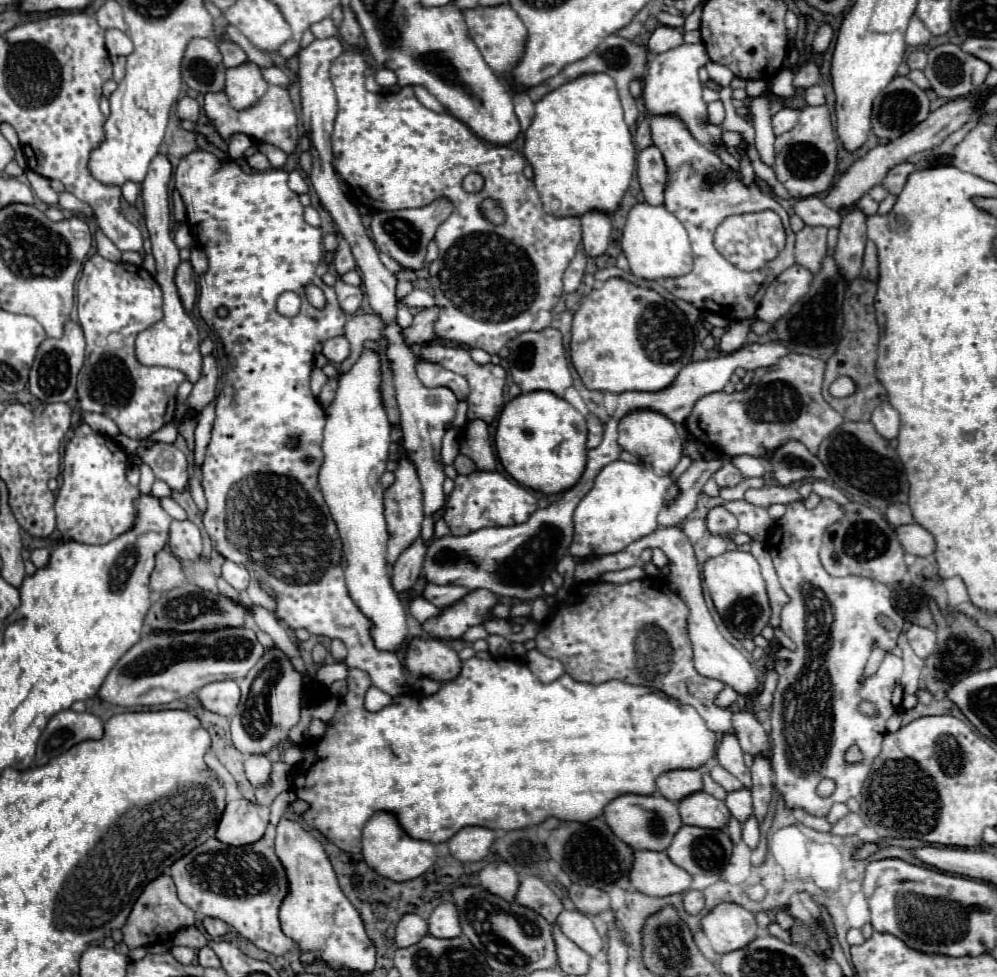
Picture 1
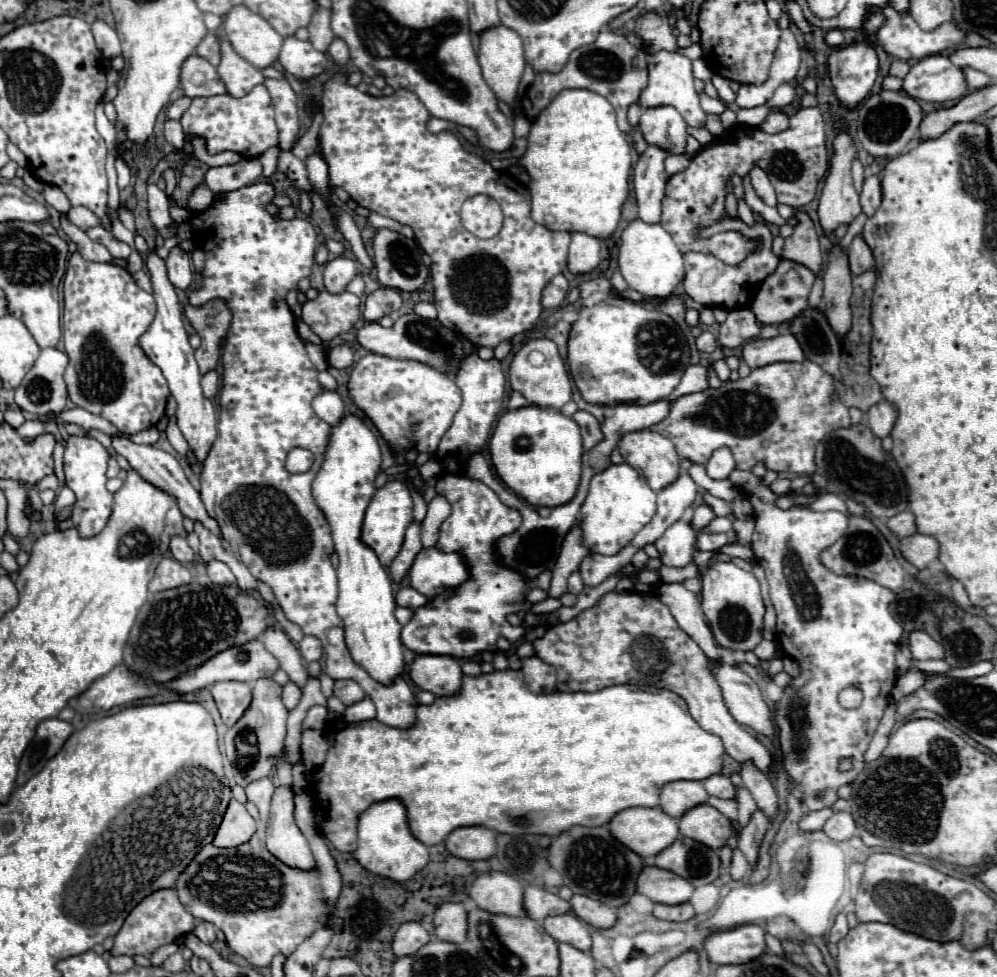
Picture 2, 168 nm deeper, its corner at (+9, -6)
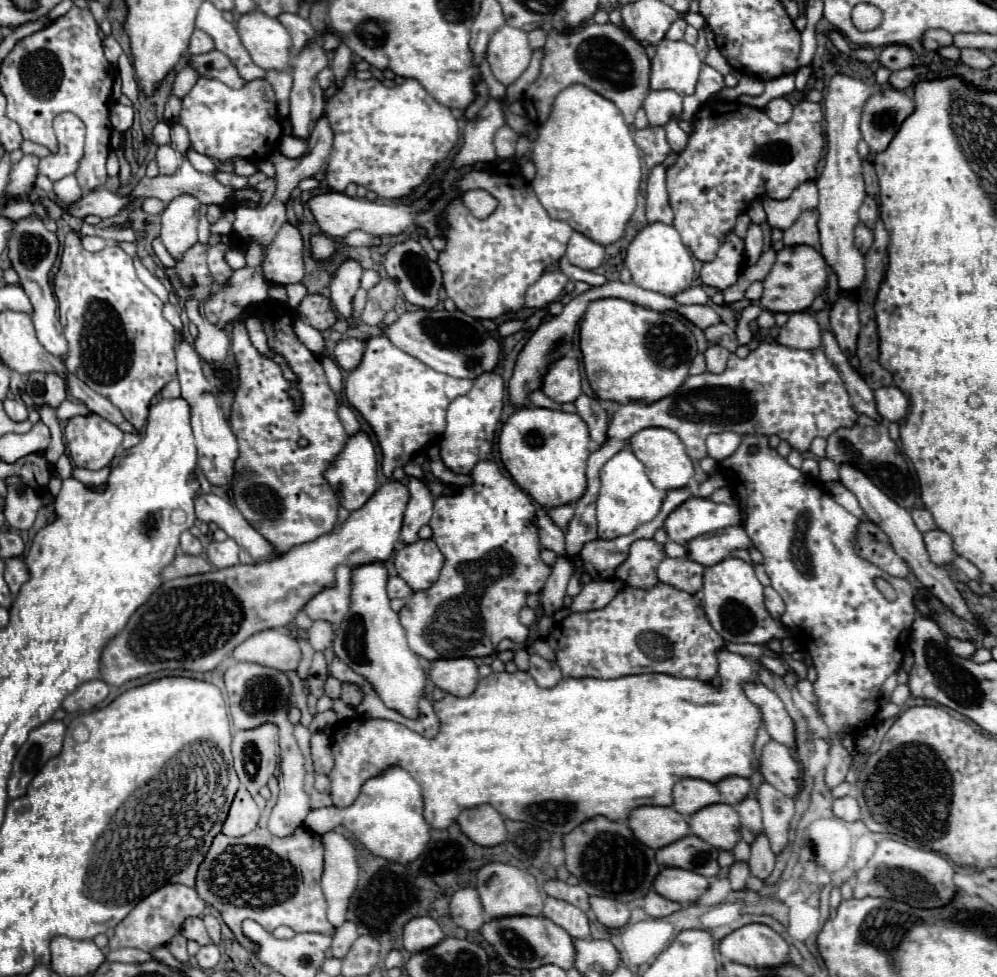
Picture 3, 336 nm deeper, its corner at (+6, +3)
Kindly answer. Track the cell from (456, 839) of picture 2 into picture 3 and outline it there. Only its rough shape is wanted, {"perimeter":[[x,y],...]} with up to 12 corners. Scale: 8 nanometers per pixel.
{"perimeter":[[488,804],[464,810],[458,826],[480,846],[506,840],[504,818]]}

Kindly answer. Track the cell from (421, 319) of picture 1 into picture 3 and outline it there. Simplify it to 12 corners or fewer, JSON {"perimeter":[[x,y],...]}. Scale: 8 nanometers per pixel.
{"perimeter":[[408,310],[382,332],[454,378],[496,368],[500,344],[460,310]]}

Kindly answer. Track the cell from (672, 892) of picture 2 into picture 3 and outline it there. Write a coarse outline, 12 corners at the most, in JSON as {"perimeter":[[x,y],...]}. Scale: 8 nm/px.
{"perimeter":[[664,868],[652,886],[660,896],[688,904],[708,878]]}

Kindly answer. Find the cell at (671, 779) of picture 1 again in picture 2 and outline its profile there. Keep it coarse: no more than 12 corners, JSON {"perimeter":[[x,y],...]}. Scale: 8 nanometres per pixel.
{"perimeter":[[701,781],[661,787],[659,807],[671,817],[707,803]]}

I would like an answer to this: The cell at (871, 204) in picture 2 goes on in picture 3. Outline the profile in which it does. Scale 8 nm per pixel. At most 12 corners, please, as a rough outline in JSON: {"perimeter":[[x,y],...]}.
{"perimeter":[[866,196],[860,206],[860,222],[874,228],[878,202]]}

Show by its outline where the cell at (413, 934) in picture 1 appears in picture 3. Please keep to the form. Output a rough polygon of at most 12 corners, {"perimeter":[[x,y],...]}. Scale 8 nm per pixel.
{"perimeter":[[430,916],[404,926],[410,954],[436,946],[444,932]]}

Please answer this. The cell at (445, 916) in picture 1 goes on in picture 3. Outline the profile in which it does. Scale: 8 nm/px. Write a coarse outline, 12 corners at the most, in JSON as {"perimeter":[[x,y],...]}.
{"perimeter":[[462,888],[450,900],[452,922],[468,932],[484,922],[476,888]]}

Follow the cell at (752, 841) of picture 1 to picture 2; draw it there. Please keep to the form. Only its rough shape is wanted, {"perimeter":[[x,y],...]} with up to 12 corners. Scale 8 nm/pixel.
{"perimeter":[[733,851],[731,879],[739,881],[747,871],[751,871],[745,855]]}

